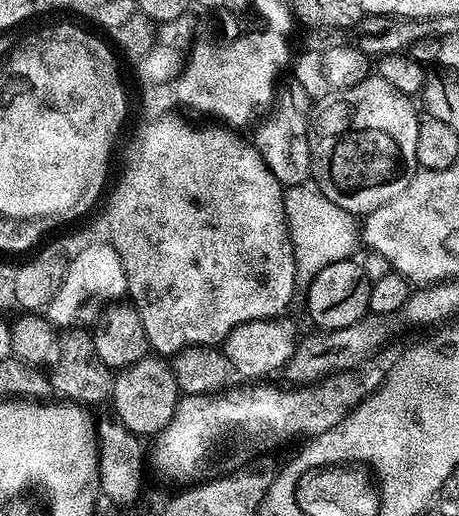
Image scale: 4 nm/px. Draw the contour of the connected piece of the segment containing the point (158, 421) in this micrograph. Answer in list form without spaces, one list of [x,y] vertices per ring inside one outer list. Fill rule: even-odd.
[[[147,357],[123,368],[115,376],[115,383],[110,398],[115,418],[126,430],[138,437],[155,437],[174,417],[176,404],[180,402],[182,392],[176,384],[171,362],[164,357]]]

